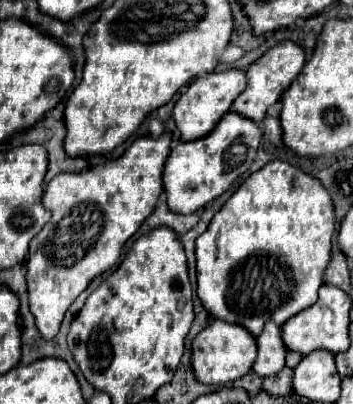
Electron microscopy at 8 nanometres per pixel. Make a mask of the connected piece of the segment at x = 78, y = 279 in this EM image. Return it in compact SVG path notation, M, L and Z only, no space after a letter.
M164 132L158 138L140 136L132 142L132 146L120 158L92 166L84 170L82 174L58 174L58 178L52 178L46 184L42 202L44 202L44 208L52 212L52 218L40 230L40 234L36 234L34 240L30 242L30 256L26 260L30 310L44 338L50 340L58 334L58 328L62 324L62 318L68 306L86 290L92 278L110 270L118 262L126 240L152 214L160 194L164 192L162 174L164 174L164 164L170 154L170 142L172 142L170 132Z

